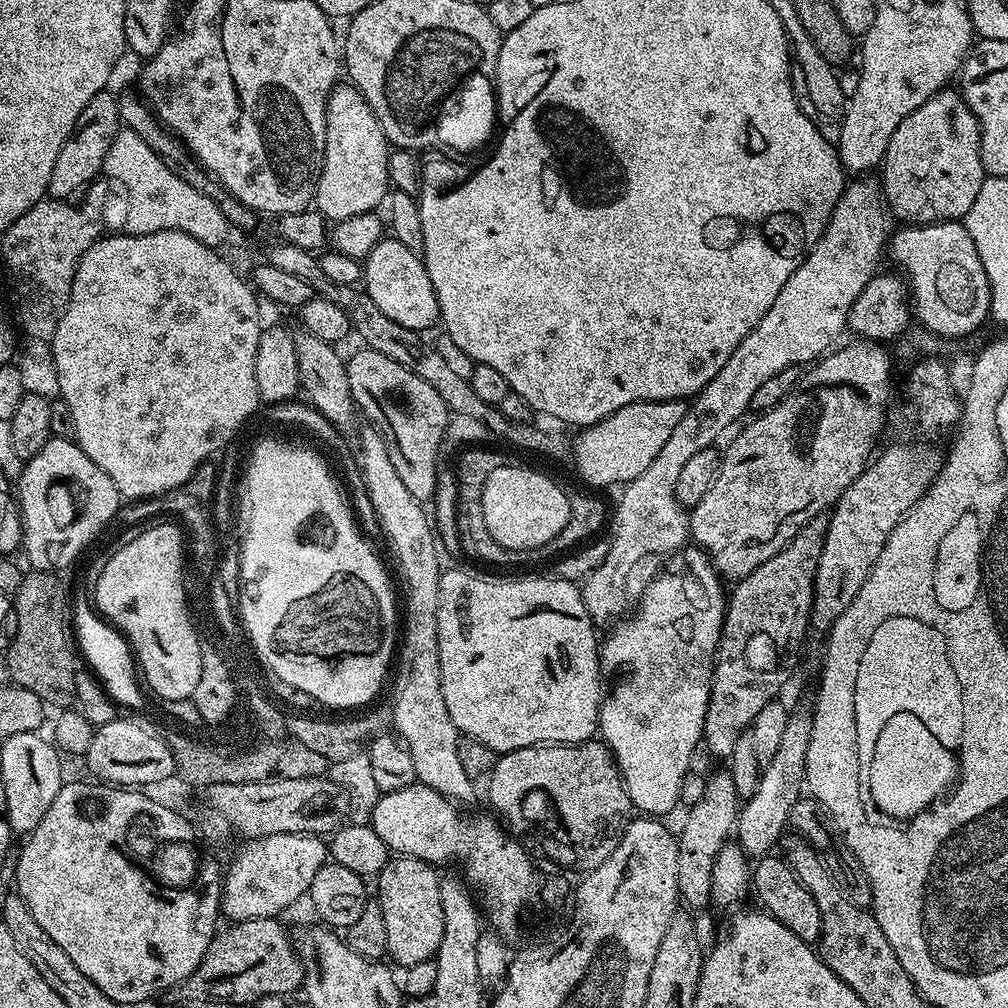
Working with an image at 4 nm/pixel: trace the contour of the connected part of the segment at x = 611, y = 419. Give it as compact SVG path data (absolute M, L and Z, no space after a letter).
M682 400L630 402L630 406L614 410L605 420L587 425L581 431L584 433L574 440L574 458L576 454L576 468L581 478L596 488L607 484L623 486L638 478L638 474L643 474L646 466L654 462L662 446L666 446L670 433L682 422L687 409L688 404Z

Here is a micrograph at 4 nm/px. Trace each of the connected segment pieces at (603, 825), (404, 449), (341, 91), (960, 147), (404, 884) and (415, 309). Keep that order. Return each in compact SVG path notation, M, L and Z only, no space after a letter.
M596 738L583 744L538 744L534 748L505 752L488 773L486 783L491 811L503 821L513 837L537 836L544 840L544 852L554 863L564 868L581 868L584 874L610 858L634 816L616 759L607 744Z
M360 346L360 349L351 357L347 357L348 377L350 378L350 394L352 401L356 403L357 409L361 413L368 415L367 423L371 427L376 428L382 434L382 438L386 442L386 446L390 450L390 462L394 462L394 470L398 470L398 478L402 478L402 482L406 485L406 490L410 490L410 494L414 494L414 498L421 502L428 502L436 495L436 475L438 466L436 463L440 460L440 447L446 444L446 437L449 435L450 413L446 402L442 402L442 398L438 394L438 390L434 390L434 386L430 386L430 382L426 382L422 378L418 378L418 374L414 374L410 370L406 370L406 366L402 366L398 362L394 362L394 358L386 358L386 354L378 354L378 350L367 346Z
M351 82L337 83L328 95L326 108L326 150L324 165L316 183L314 197L315 211L323 214L325 221L335 222L354 218L354 214L376 212L385 203L390 192L388 183L388 154L390 145L384 136L382 126L374 114L374 110L364 100L364 95Z
M956 90L935 92L894 130L882 161L886 208L905 225L963 221L986 178L980 153L980 124Z
M396 856L379 874L382 918L386 918L386 942L388 956L400 963L401 969L426 962L435 957L442 942L444 919L440 897L441 877L431 864L415 860L412 856Z
M385 238L374 246L374 250L370 250L362 264L362 287L370 298L374 298L374 306L378 306L386 318L394 318L398 326L424 334L427 328L441 323L438 294L434 294L423 259L417 253L406 250L402 242Z

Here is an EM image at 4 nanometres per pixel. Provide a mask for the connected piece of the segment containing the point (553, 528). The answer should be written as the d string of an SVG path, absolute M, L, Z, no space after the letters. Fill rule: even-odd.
M505 462L490 478L482 490L482 511L486 514L486 530L509 553L542 548L566 526L570 515L567 491L560 489L544 472L532 468L519 468Z

